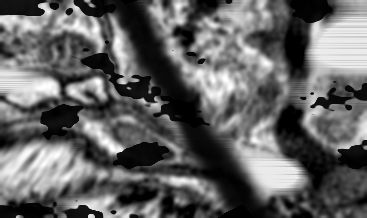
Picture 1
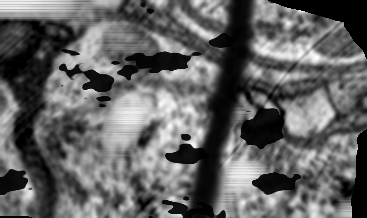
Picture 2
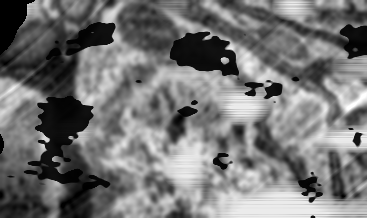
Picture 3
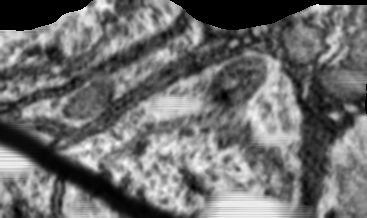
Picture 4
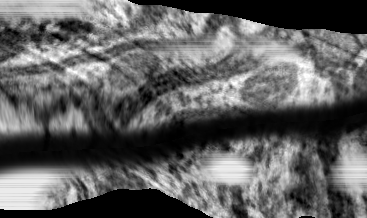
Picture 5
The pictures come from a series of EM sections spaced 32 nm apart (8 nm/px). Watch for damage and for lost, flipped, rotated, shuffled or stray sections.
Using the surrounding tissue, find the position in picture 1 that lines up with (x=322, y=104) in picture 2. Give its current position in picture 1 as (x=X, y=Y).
(x=24, y=102)

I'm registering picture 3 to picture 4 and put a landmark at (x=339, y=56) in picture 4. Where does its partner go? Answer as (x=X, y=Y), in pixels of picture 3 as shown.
(x=36, y=16)

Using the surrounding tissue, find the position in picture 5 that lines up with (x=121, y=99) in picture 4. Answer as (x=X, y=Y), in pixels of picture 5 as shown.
(x=161, y=77)

